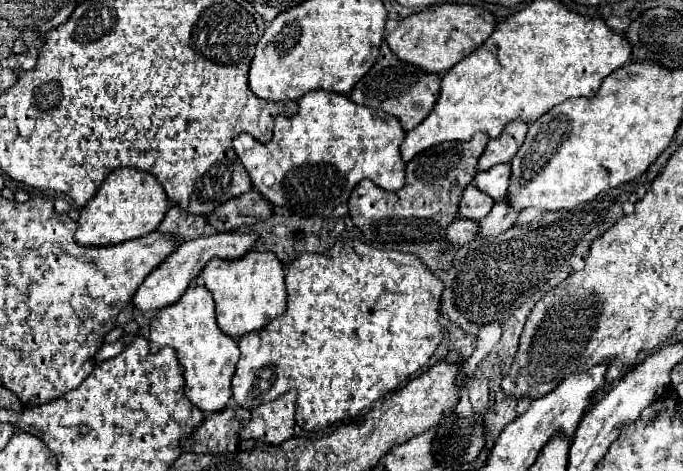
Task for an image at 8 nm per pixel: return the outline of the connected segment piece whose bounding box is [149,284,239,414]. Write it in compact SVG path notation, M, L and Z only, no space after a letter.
M191 284L185 294L171 306L161 308L151 318L151 352L161 350L163 346L171 346L177 352L179 364L183 366L185 376L185 394L187 398L205 414L219 412L231 400L231 380L235 364L239 362L239 346L235 338L221 332L215 318L215 302L213 294L205 290L205 286Z

